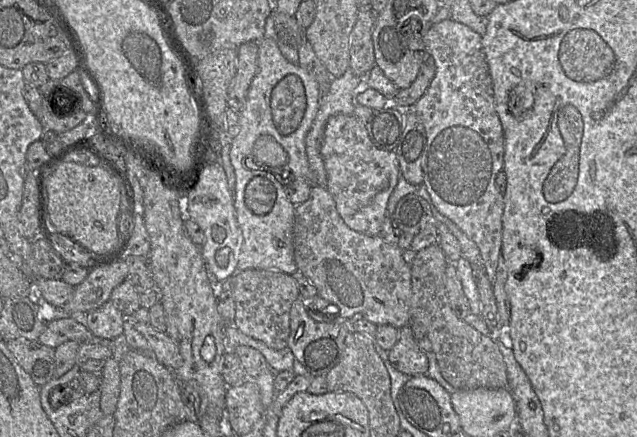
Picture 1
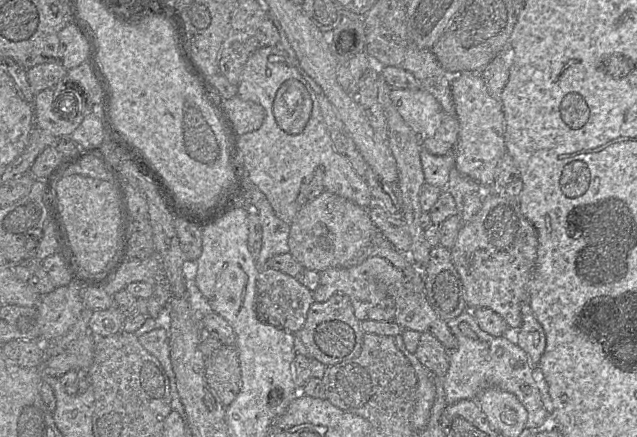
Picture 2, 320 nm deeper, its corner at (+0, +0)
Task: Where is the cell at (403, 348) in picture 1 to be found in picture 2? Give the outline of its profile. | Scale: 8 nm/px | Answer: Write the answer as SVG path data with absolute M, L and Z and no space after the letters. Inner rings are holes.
M421 333L414 354L433 376L443 378L446 375L449 368L449 351L434 335Z

